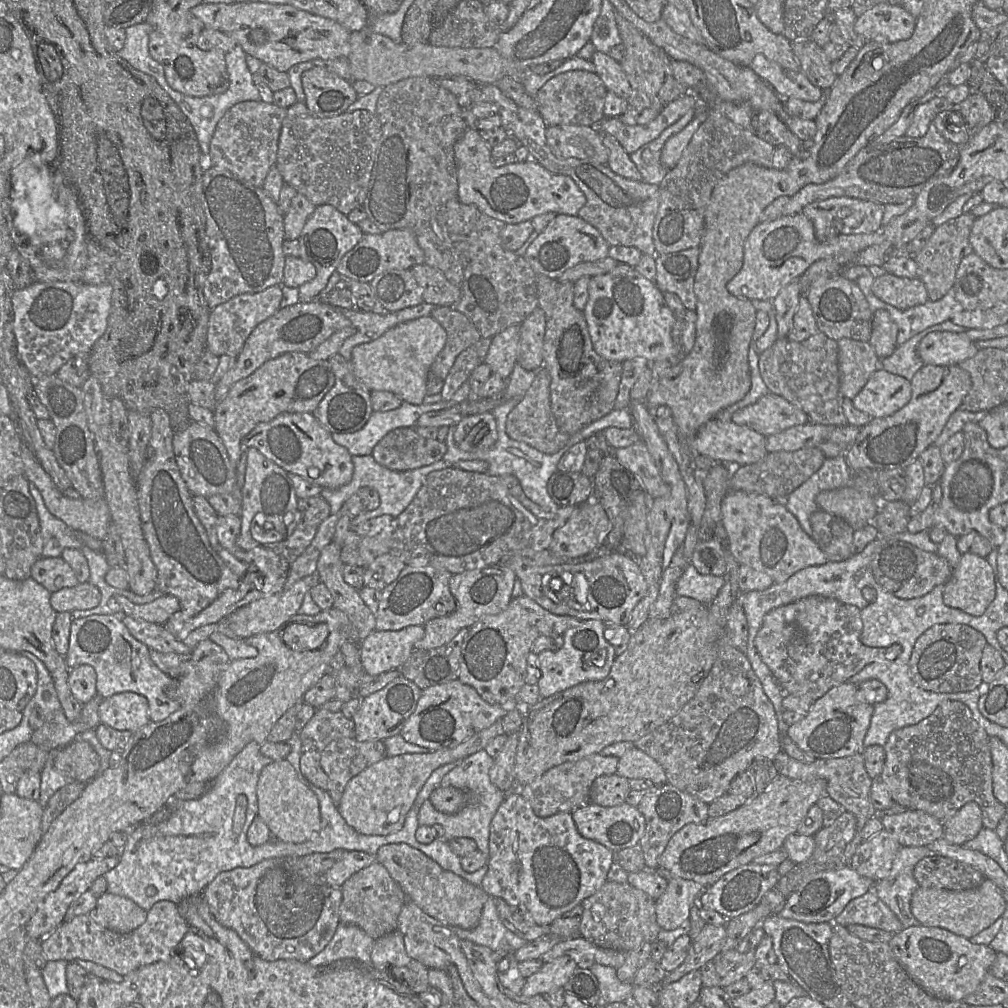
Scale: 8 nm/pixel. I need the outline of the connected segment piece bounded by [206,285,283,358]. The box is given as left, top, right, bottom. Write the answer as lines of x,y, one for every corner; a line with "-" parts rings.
275,285
261,292
240,294
211,309
207,327
206,349
217,357
228,355
236,358
255,327
281,308
282,297
281,286

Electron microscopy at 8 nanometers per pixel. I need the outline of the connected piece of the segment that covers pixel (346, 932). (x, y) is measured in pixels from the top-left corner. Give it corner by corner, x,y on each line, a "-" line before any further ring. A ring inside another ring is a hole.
340,922
327,946
307,963
318,967
338,960
353,959
372,965
373,944
374,939
361,928

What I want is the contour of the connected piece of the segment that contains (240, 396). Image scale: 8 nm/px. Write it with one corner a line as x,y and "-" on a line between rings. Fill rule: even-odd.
296,351
268,360
248,377
234,383
227,395
217,403
213,410
214,430
224,444
231,463
237,466
241,457
241,440
257,424
269,422
285,412
313,413
334,384
335,375
328,360
315,360
306,353

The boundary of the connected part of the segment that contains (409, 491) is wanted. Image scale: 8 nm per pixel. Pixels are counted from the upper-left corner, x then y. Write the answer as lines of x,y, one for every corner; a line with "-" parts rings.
370,455
352,456
354,472
349,483
337,488
322,488
320,495
327,500
330,505
330,513
337,514
341,510
346,500
362,487
371,487
378,491
380,496
379,506
371,511
361,513
351,519
351,527
365,522
371,518
388,514
394,518
400,515
412,502
425,478
433,471
443,470
448,467
443,459
433,464
407,471
390,470
379,463

